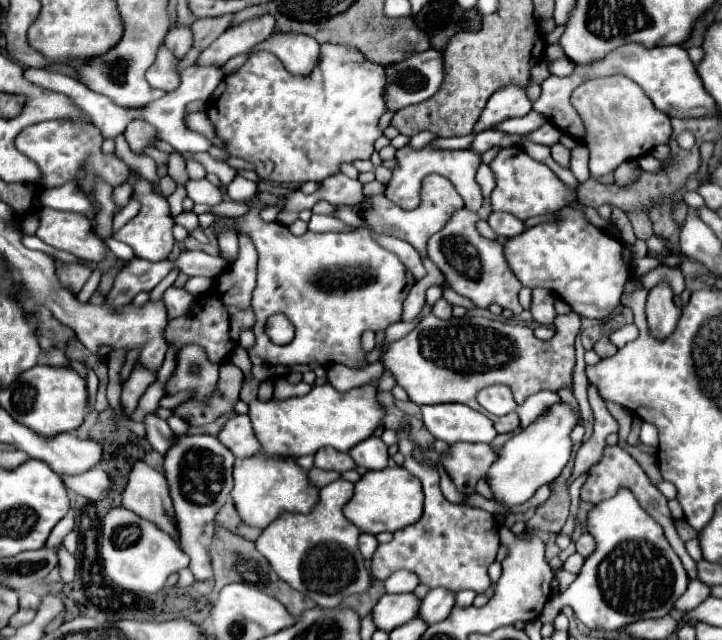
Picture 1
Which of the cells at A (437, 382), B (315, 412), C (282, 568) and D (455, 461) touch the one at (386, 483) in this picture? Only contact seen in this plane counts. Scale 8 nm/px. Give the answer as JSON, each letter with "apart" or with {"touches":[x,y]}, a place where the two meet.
{"A":"apart","B":"apart","C":{"touches":[346,516]},"D":"apart"}

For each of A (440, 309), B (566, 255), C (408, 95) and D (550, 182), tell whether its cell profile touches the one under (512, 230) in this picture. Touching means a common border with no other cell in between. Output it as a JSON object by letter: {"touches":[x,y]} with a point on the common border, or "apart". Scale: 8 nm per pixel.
{"A":"apart","B":{"touches":[515,235]},"C":"apart","D":{"touches":[509,212]}}

